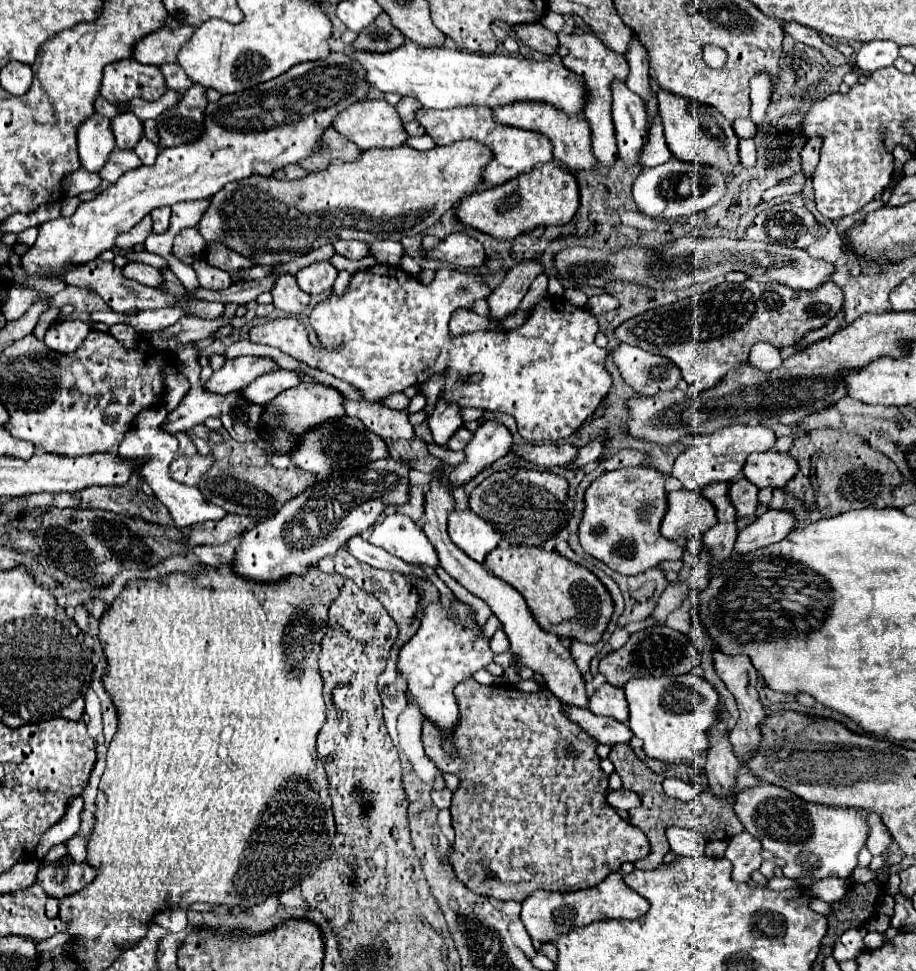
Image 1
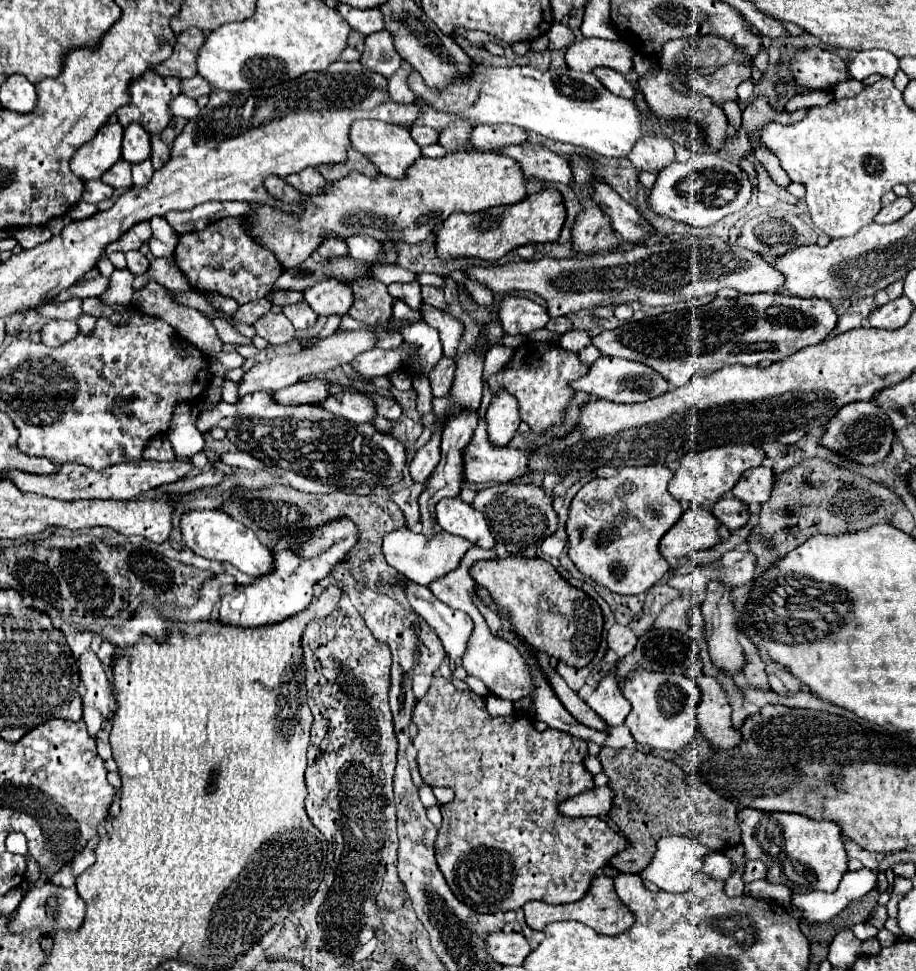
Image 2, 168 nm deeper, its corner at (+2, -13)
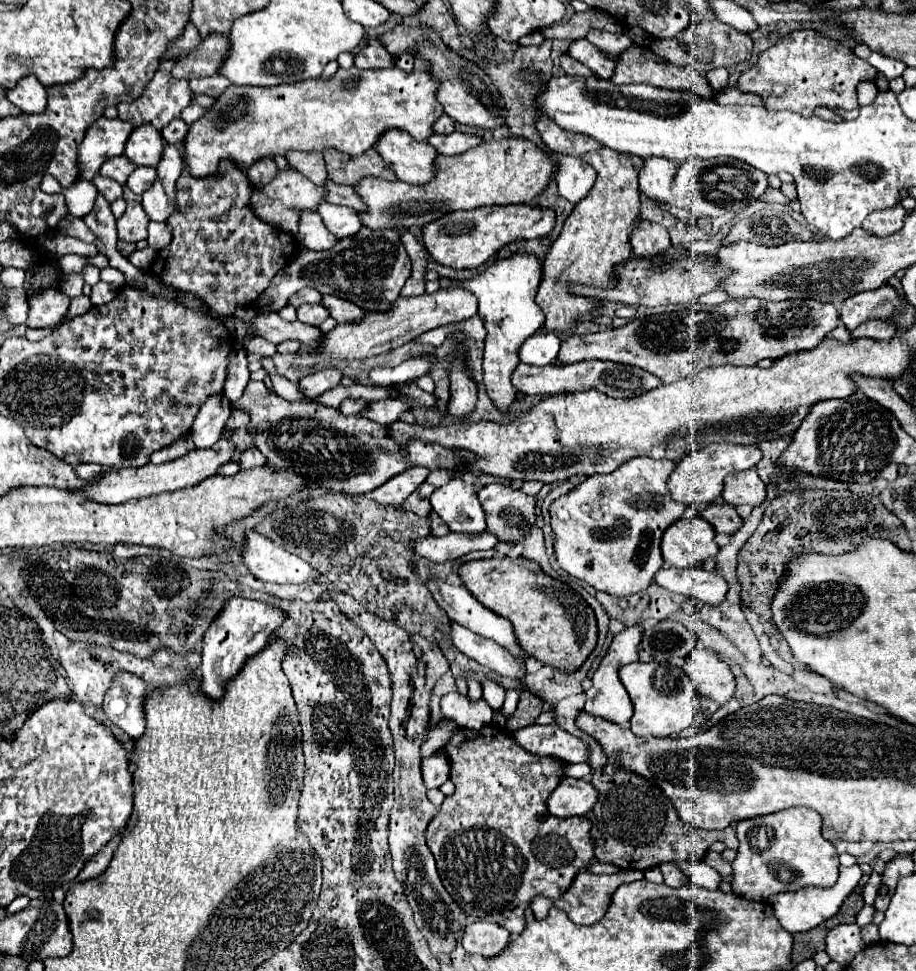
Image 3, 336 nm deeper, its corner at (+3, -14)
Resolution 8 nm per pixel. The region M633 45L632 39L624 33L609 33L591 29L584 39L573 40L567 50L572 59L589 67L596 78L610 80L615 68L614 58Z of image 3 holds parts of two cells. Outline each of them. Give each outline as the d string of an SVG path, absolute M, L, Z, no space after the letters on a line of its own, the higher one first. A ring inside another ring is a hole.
M591 29L585 38L609 58L619 56L620 52L626 51L628 47L633 45L632 39L624 33L609 33L609 31L599 31L599 29Z
M587 38L573 40L567 50L567 54L572 59L576 59L589 67L596 75L596 78L610 80L610 75L615 68L614 58L600 51L595 45L589 43Z

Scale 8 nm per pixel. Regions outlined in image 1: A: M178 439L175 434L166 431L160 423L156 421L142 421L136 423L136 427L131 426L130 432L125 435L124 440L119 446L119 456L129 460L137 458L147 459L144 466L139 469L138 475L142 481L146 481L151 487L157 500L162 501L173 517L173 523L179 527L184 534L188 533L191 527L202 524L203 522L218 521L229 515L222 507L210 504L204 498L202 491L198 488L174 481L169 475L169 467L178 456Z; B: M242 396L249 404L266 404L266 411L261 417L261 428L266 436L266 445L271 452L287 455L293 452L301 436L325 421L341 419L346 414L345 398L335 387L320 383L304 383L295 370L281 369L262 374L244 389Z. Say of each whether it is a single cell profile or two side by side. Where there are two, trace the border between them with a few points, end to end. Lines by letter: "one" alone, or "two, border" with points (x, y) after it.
A: one
B: two, border (303, 382), (278, 393), (266, 404)

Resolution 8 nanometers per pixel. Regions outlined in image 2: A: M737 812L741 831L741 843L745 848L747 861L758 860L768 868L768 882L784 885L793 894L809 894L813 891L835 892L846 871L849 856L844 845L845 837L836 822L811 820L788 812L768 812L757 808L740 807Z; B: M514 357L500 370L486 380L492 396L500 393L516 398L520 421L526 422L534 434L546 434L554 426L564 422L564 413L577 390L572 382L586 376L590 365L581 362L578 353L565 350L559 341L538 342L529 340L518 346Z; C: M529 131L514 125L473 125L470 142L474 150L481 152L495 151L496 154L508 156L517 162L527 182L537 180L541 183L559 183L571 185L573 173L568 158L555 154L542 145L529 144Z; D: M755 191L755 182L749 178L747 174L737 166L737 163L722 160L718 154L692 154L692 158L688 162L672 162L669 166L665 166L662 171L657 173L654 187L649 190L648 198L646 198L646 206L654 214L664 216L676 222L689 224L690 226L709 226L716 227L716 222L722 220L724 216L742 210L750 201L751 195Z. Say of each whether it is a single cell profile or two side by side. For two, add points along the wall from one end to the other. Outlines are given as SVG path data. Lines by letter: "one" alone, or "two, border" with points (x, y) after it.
A: one
B: one
C: two, border (527, 144), (511, 144), (494, 150)
D: one

